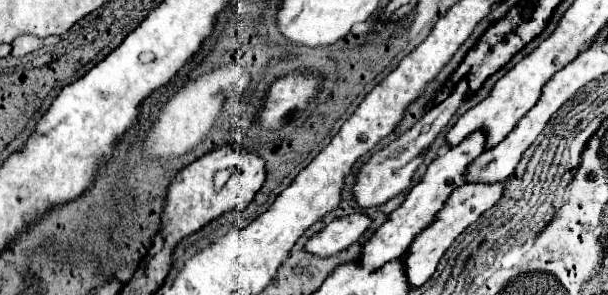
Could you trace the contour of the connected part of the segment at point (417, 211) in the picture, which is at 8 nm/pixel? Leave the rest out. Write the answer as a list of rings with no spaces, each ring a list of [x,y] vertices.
[[[473,131],[471,135],[467,135],[463,139],[463,143],[449,147],[449,151],[445,155],[439,155],[427,169],[427,173],[423,175],[423,179],[409,191],[409,195],[405,197],[403,205],[397,207],[391,215],[389,221],[385,225],[381,225],[377,229],[377,233],[365,243],[363,253],[359,255],[363,269],[365,271],[375,271],[375,267],[383,267],[383,263],[397,259],[401,255],[405,255],[405,251],[409,249],[409,245],[413,243],[415,235],[419,235],[425,227],[429,227],[435,221],[435,215],[445,207],[451,191],[455,187],[461,187],[465,181],[465,173],[467,167],[485,151],[485,143],[487,143],[487,135],[485,131]]]

